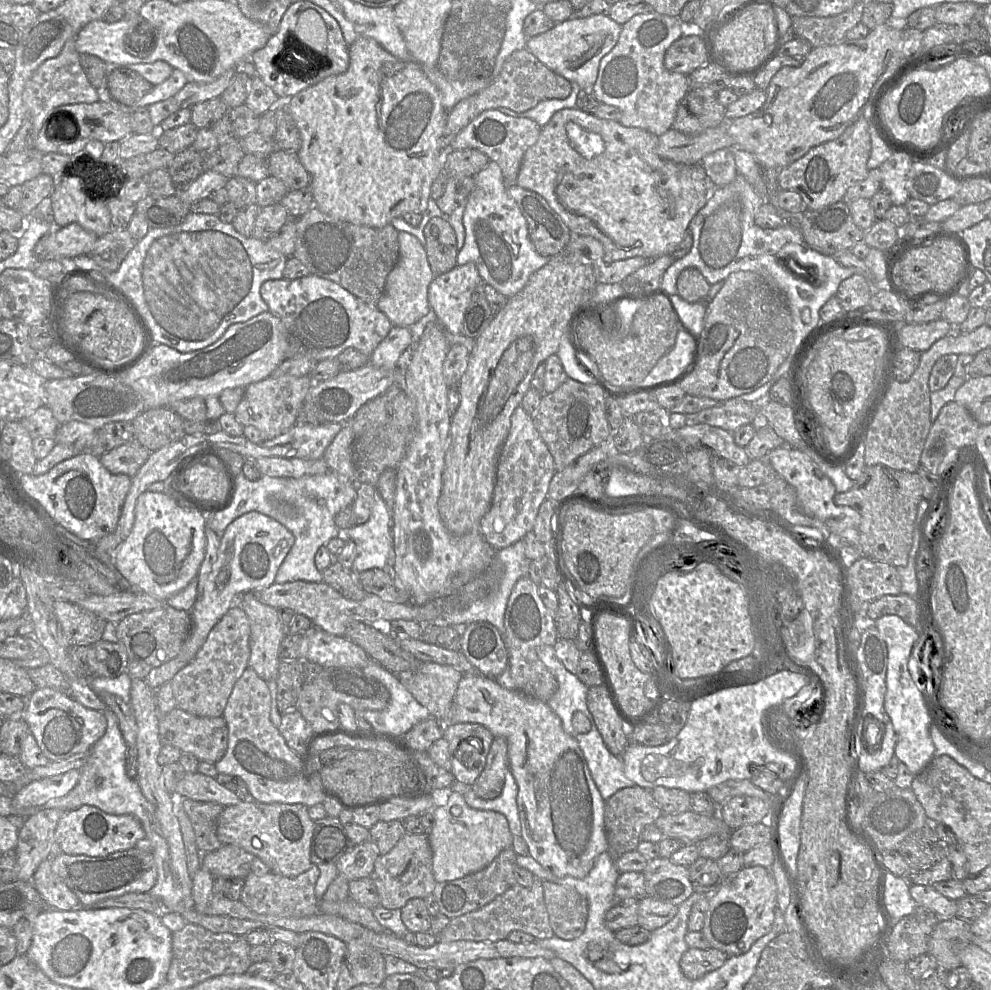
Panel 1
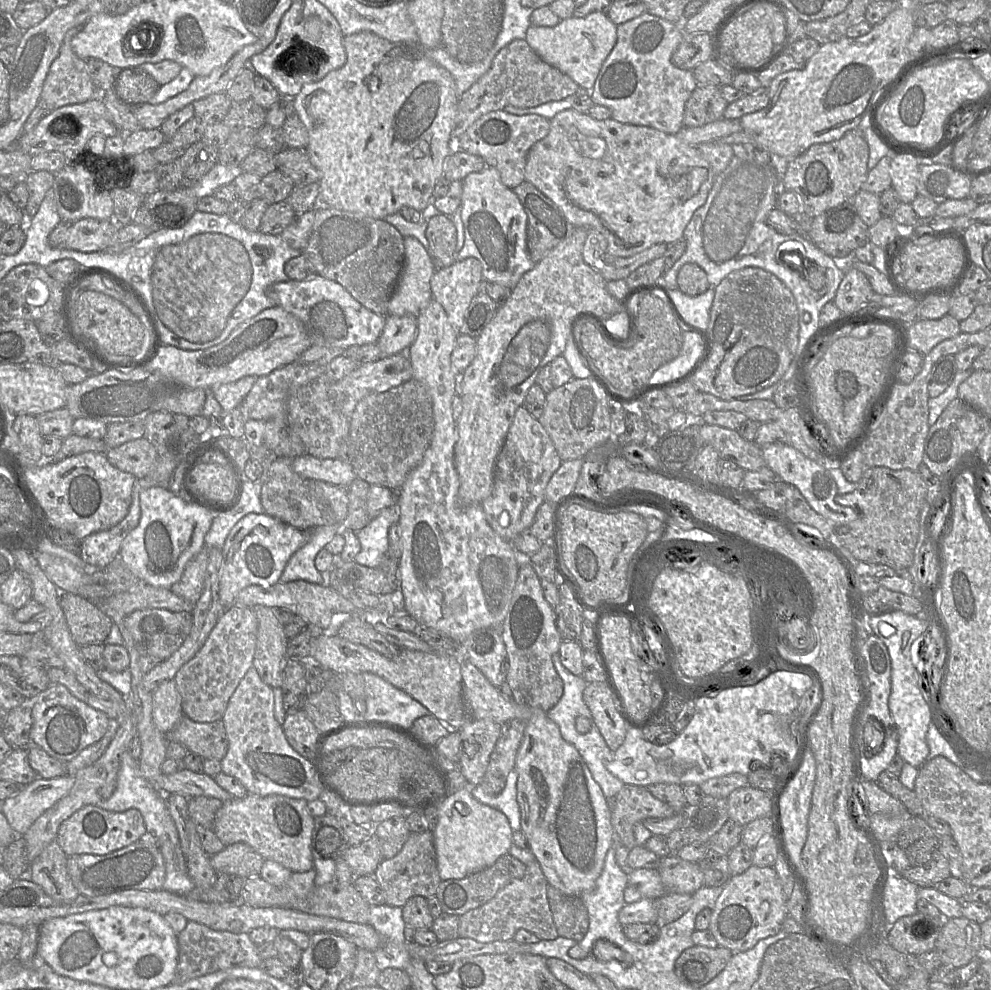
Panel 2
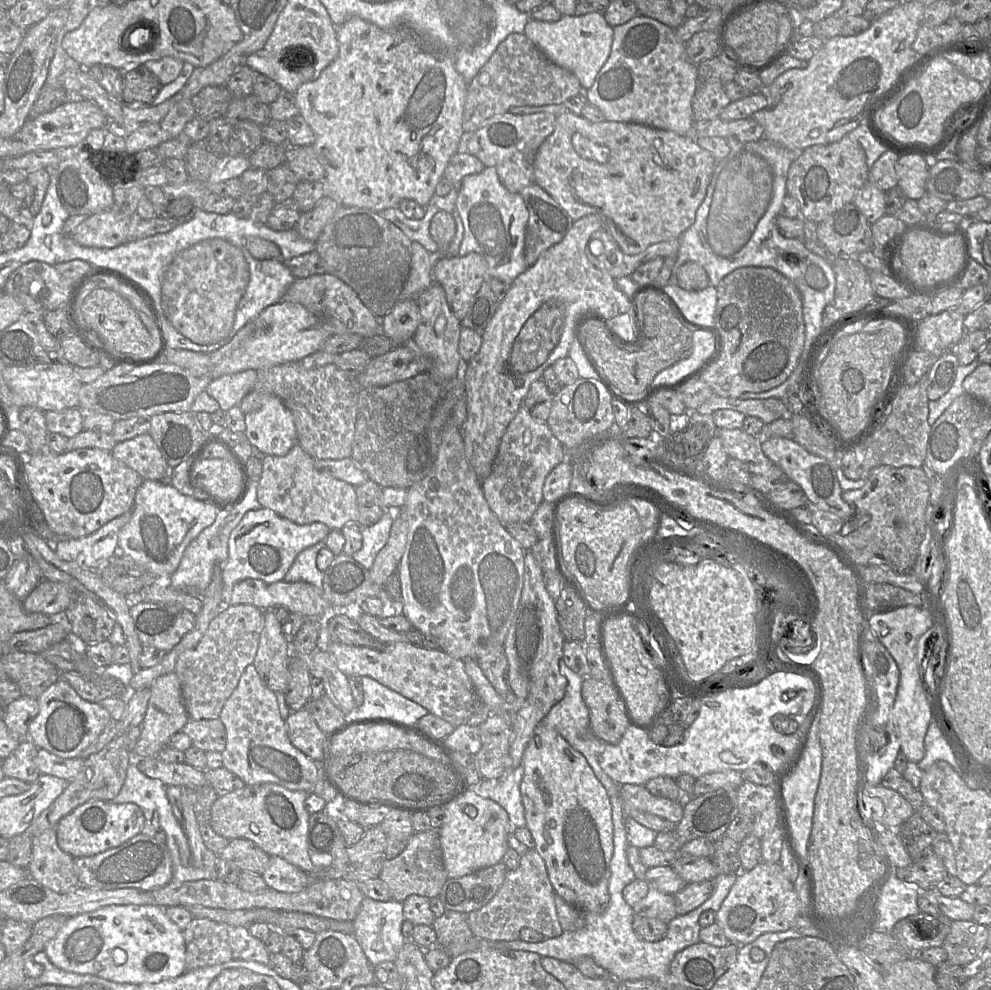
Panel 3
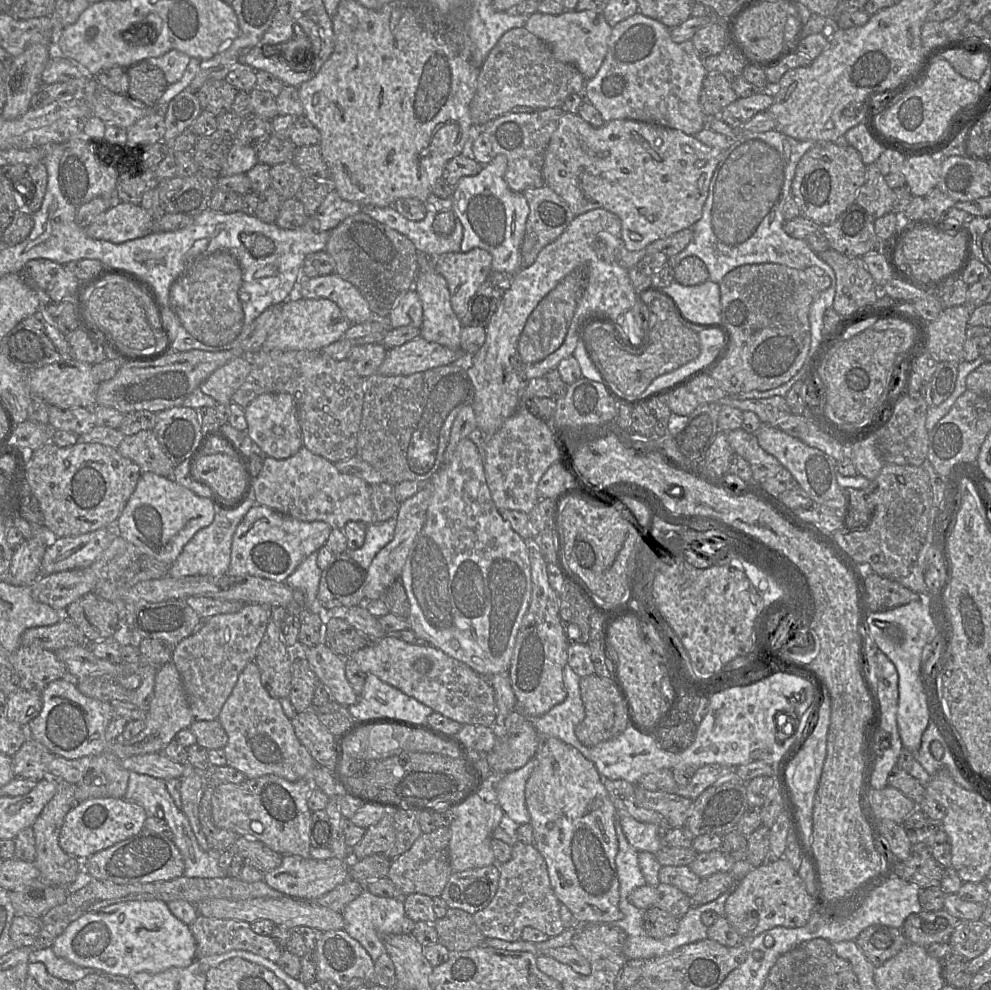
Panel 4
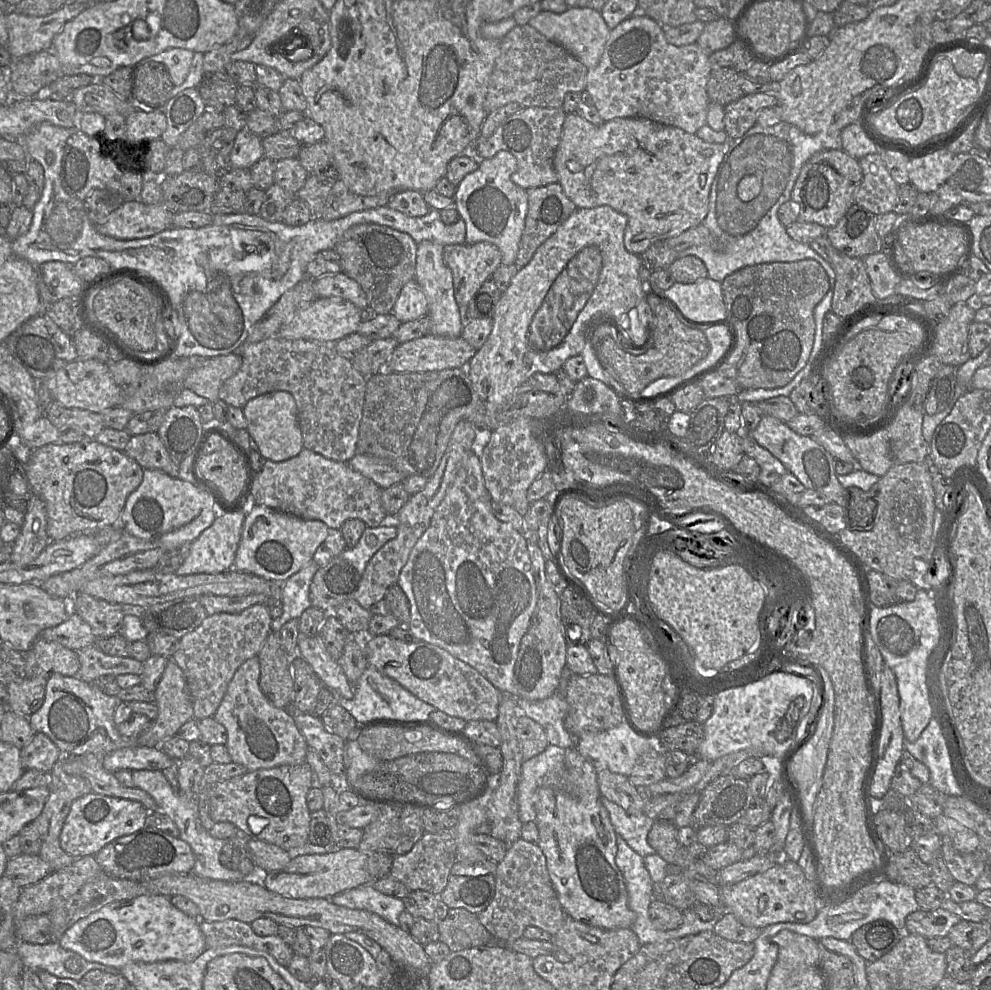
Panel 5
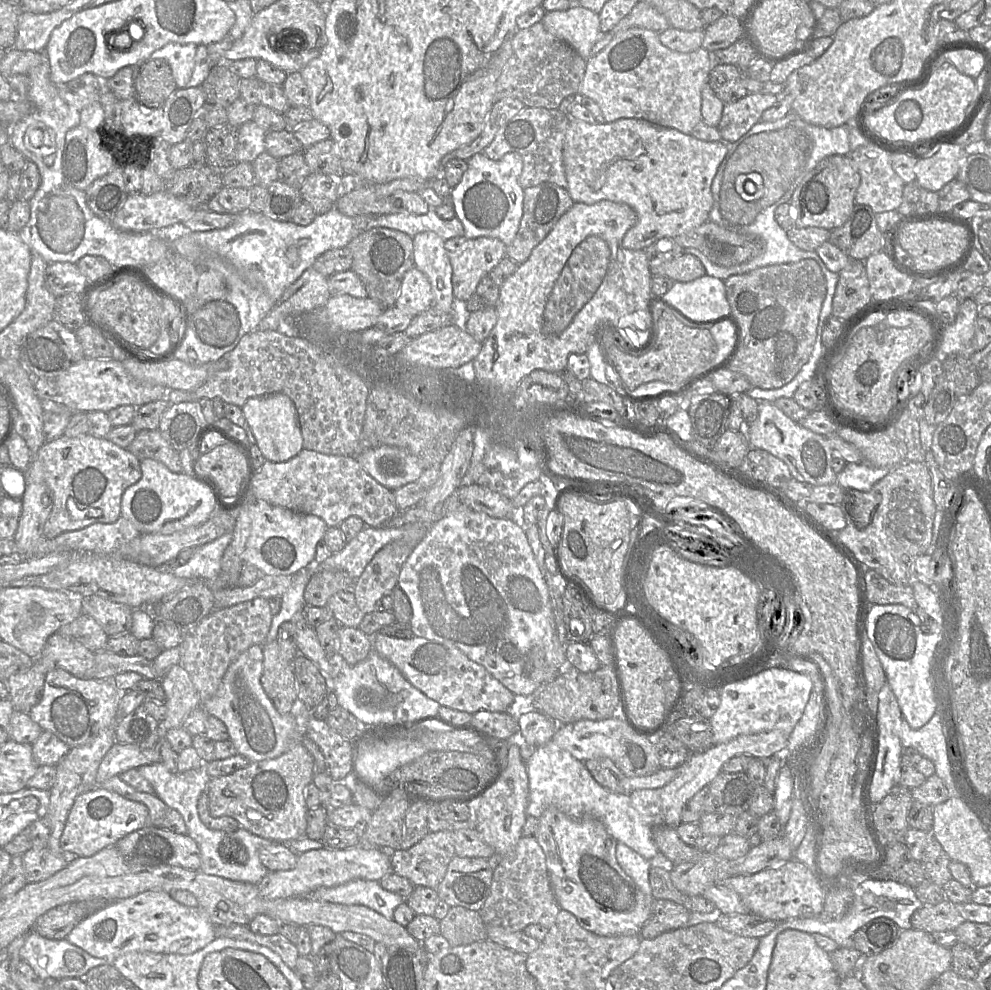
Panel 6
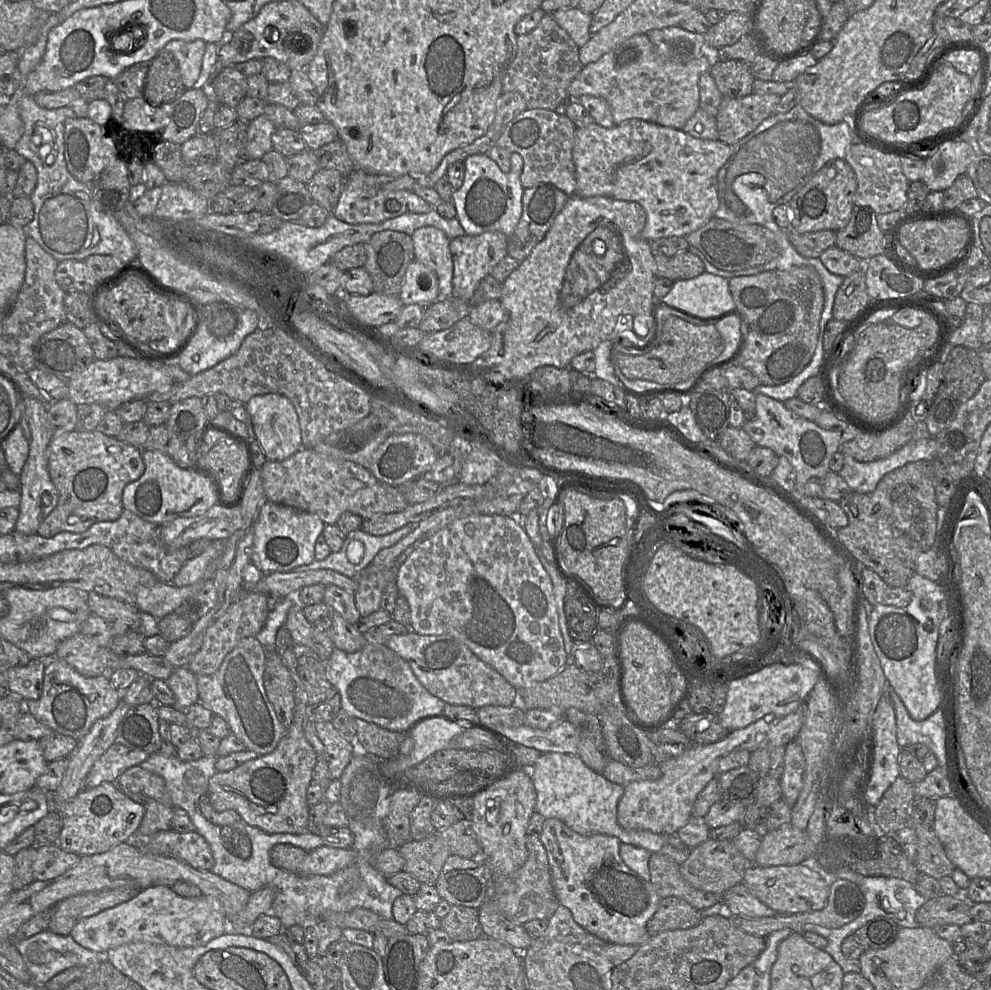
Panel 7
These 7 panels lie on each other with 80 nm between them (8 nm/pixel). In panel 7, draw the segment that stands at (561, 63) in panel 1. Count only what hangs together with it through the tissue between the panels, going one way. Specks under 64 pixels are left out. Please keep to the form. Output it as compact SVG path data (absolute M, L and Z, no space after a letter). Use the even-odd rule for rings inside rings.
M576 5L558 9L552 15L557 24L569 34L579 48L592 36L589 30L592 15L582 11Z

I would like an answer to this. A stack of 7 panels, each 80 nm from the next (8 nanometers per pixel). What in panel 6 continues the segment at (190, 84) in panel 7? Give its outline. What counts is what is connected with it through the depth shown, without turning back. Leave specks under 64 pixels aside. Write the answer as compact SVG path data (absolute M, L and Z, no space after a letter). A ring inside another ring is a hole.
M169 43L153 52L148 60L164 59L172 70L178 89L186 88L194 68L197 45Z

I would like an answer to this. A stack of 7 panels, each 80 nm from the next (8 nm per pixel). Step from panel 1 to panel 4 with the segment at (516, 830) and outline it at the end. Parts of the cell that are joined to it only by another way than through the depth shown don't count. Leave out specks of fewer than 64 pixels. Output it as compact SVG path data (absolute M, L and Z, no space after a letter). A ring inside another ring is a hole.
M535 758L530 759L518 770L509 772L494 783L495 802L515 824L530 822L530 814L525 802L525 786L535 766Z

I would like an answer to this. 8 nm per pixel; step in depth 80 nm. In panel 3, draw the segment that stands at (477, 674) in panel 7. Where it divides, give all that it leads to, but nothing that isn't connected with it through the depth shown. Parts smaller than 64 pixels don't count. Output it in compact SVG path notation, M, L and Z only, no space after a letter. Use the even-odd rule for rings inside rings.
M324 640L319 648L326 649L335 659L338 668L349 677L370 676L386 687L400 693L404 697L420 704L430 713L448 721L454 727L461 725L479 726L491 714L476 694L474 685L467 675L464 661L456 659L442 649L425 649L409 641L386 644L383 649L364 646L352 646Z

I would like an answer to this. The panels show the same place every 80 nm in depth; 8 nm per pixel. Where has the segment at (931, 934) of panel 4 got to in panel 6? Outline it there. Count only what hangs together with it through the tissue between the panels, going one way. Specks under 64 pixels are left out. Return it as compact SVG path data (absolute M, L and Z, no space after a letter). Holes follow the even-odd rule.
M948 899L932 906L922 906L911 917L913 929L929 934L940 931L954 931L966 920L958 906Z

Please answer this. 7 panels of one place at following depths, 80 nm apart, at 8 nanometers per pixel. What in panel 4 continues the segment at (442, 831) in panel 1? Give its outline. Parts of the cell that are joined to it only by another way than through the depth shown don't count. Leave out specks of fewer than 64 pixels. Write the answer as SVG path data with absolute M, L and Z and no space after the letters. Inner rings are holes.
M473 791L450 809L453 809L454 813L454 820L449 826L451 831L449 856L452 872L462 872L495 864L496 858L491 848L491 841L493 831L499 827L505 816L502 808L495 801L486 801Z

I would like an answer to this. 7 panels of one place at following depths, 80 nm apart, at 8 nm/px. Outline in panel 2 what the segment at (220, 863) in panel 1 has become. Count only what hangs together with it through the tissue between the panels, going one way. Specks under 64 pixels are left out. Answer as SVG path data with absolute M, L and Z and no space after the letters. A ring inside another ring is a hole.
M237 842L210 856L214 871L243 878L260 876L265 859L251 846Z

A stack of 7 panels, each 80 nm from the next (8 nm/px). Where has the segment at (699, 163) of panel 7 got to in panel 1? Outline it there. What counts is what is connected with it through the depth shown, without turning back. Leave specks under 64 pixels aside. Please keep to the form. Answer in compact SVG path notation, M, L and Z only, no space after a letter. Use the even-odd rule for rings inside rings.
M578 107L564 108L554 113L550 121L542 127L536 143L529 147L525 152L516 179L516 184L541 195L551 208L558 213L573 235L592 236L599 240L604 249L603 261L605 263L636 256L652 260L665 254L672 255L673 251L683 240L691 220L698 211L705 206L717 187L706 174L701 164L684 165L663 159L657 153L657 146L658 136L642 128L626 127L619 121L601 119L593 113L585 112Z

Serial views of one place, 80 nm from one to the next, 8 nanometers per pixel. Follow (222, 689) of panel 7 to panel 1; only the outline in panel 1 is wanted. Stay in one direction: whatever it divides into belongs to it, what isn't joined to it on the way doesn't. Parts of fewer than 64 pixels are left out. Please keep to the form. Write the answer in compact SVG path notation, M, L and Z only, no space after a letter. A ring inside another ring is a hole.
M247 667L237 680L226 704L223 718L228 727L228 748L223 758L215 764L218 774L228 774L241 778L248 787L251 799L261 803L302 804L306 807L324 802L321 792L313 789L300 771L300 757L289 748L279 729L270 719L271 694L267 683Z

